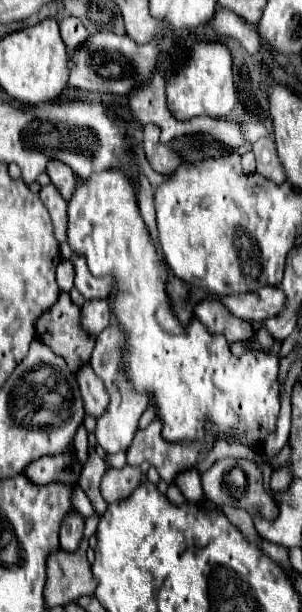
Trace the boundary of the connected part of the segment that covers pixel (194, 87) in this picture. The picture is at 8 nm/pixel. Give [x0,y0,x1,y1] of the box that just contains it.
[167,39,237,121]

